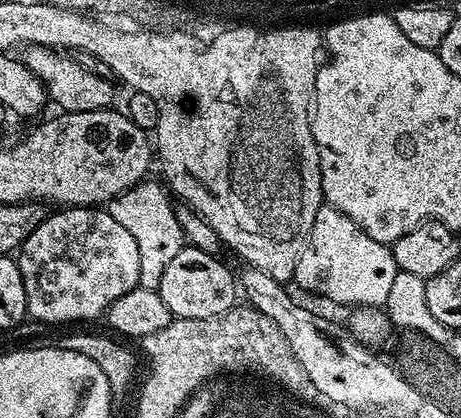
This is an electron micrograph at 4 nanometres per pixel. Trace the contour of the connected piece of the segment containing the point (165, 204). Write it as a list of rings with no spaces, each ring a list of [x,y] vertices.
[[[146,178],[141,183],[136,184],[133,188],[127,189],[123,194],[119,194],[107,205],[107,210],[115,222],[121,223],[139,245],[139,264],[141,266],[139,274],[139,285],[143,288],[160,289],[163,270],[167,270],[167,262],[179,254],[181,248],[186,247],[186,238],[184,230],[180,228],[179,219],[177,219],[177,208],[171,199],[171,193],[160,179]]]

